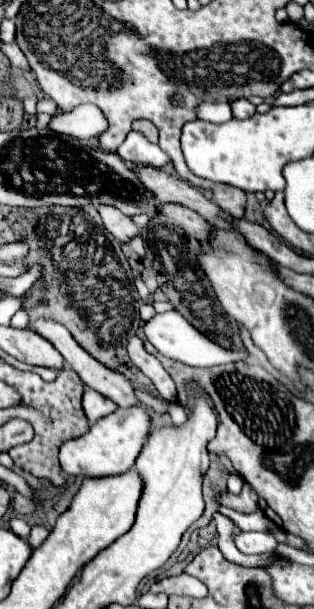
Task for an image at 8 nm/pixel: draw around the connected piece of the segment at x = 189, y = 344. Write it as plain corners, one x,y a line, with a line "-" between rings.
169,310
169,312
161,312
155,314
151,320
145,322
143,326
147,340
167,358
179,360
187,366
199,366
199,368
207,368
207,366
217,366
217,364
227,364
227,362
237,362
243,360
247,354
245,352
227,352
225,348
217,346
215,342
211,342
207,336
203,336
199,330
195,330
177,310

